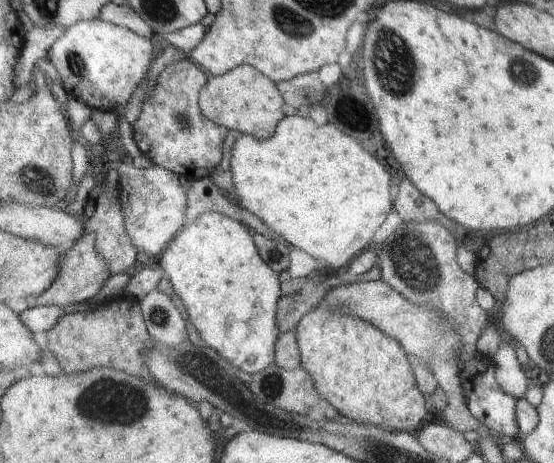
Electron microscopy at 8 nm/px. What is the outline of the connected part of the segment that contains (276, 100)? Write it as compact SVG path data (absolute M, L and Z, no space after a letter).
M242 65L229 70L221 77L211 76L200 95L203 113L216 124L231 131L271 139L279 121L285 117L286 100L274 80L250 65Z

